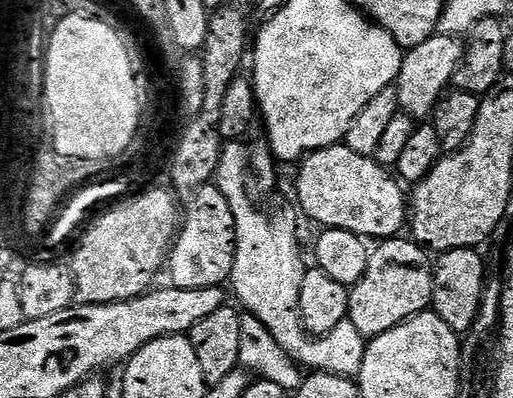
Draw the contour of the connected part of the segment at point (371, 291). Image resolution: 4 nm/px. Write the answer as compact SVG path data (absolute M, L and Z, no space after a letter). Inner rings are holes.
M402 238L381 240L375 246L378 248L370 251L364 277L349 288L346 318L368 341L388 333L388 329L396 329L414 315L431 310L434 301L434 263L427 248L413 238Z

